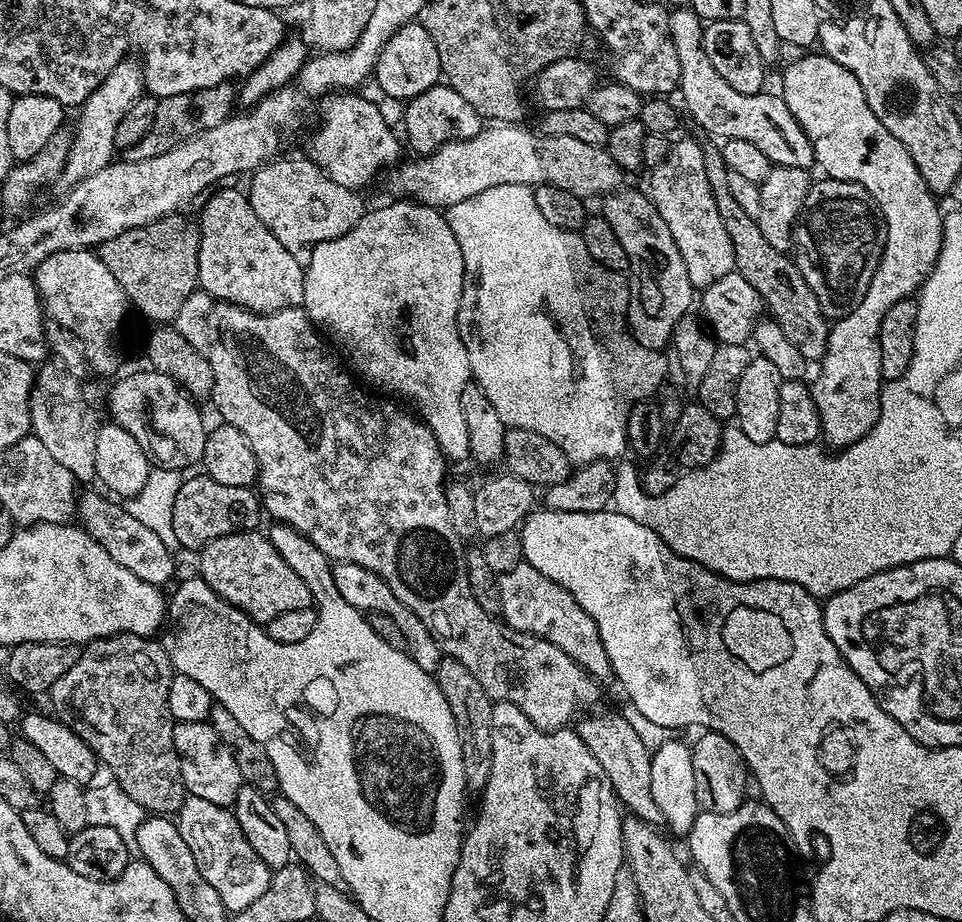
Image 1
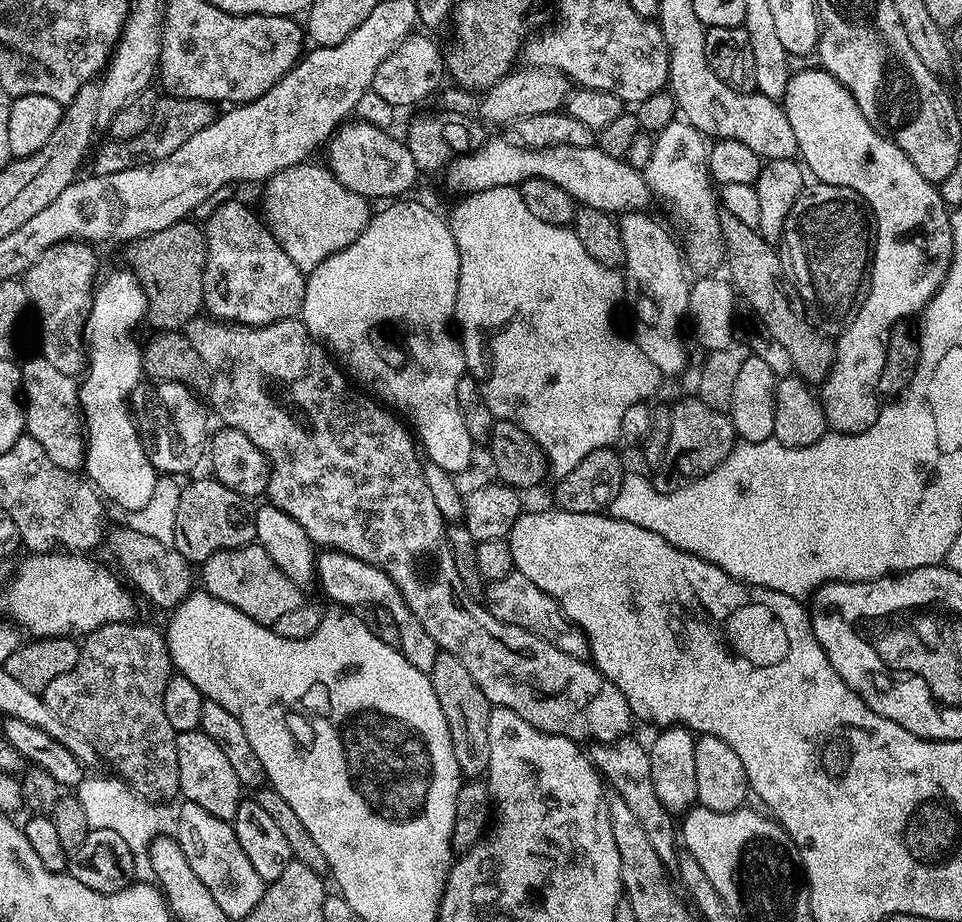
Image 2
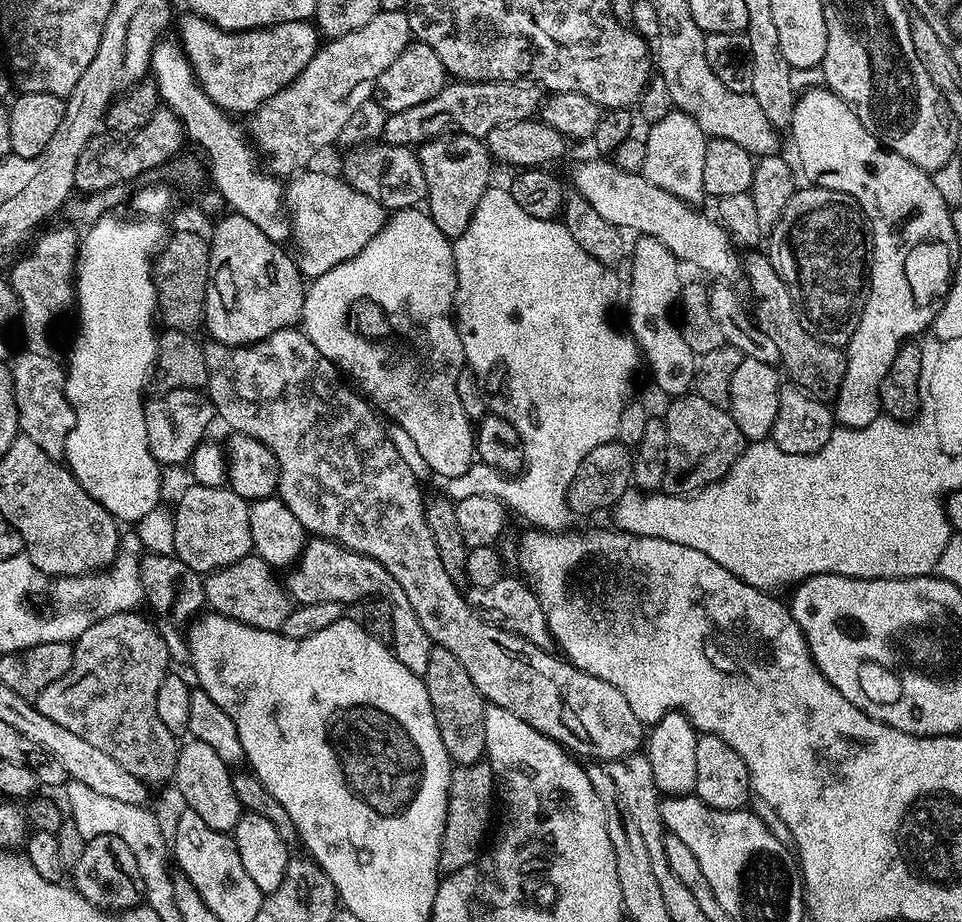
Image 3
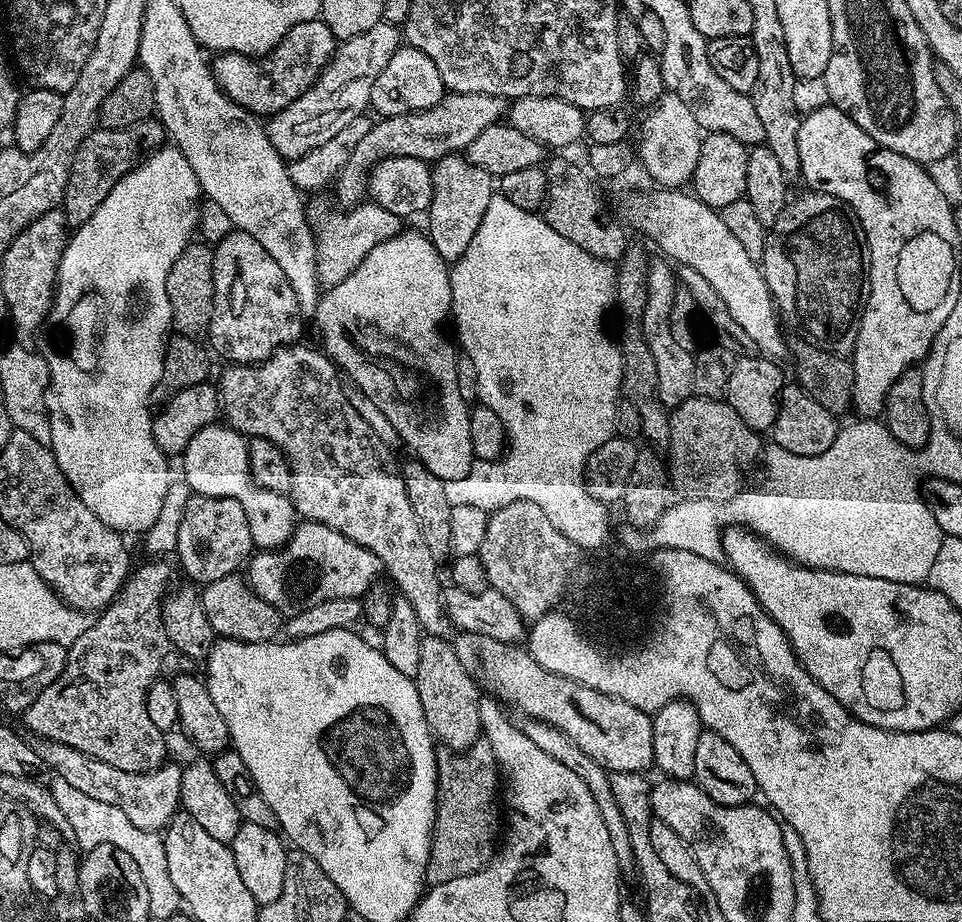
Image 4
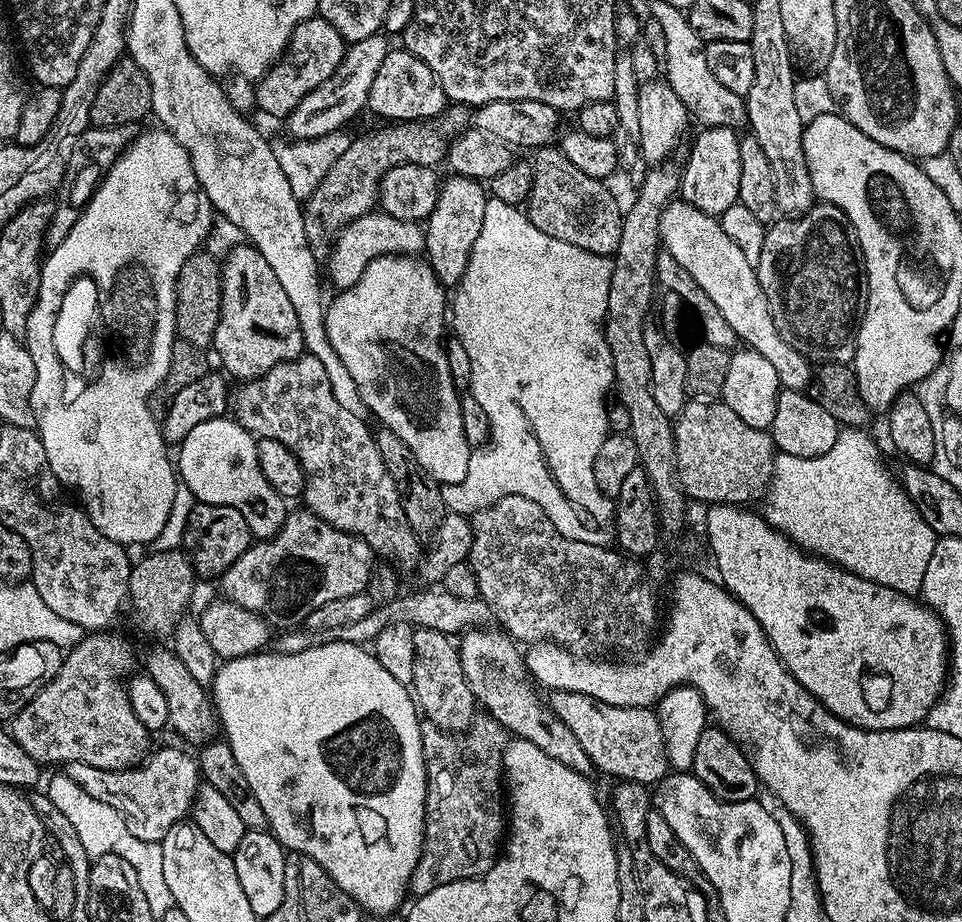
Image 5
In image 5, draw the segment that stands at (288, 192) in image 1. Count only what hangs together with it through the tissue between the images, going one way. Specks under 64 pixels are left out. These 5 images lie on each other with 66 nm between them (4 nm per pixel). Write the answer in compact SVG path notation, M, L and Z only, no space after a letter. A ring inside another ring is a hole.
M373 210L368 212L362 218L358 218L354 222L350 222L332 241L332 250L327 257L328 272L326 268L326 276L332 279L333 289L343 290L354 286L354 282L358 282L358 278L362 278L362 270L366 270L366 266L370 266L370 262L374 262L374 258L379 256L416 256L424 252L424 228L417 221L403 220L402 218L394 218L390 214L386 214L383 210Z

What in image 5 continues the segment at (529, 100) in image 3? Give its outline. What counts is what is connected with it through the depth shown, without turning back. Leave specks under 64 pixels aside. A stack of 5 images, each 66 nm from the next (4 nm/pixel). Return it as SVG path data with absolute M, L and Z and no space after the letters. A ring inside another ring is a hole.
M452 104L430 120L401 120L389 123L384 126L388 128L380 128L377 132L368 132L360 137L357 135L303 205L306 238L309 239L313 254L318 258L327 257L332 250L332 241L344 227L377 207L382 178L394 170L394 166L436 166L439 160L441 163L445 159L449 143L465 131L469 124L469 109L463 104Z

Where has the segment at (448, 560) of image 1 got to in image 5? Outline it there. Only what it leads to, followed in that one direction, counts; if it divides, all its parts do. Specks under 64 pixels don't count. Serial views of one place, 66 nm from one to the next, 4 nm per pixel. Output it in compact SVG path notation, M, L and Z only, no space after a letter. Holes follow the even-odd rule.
M302 355L297 360L274 366L258 380L243 381L239 387L230 400L231 415L253 436L274 438L274 442L282 442L286 450L295 454L304 472L302 503L307 511L322 518L330 526L365 540L377 557L393 565L415 565L421 559L421 541L406 518L394 478L390 478L382 456L378 454L373 429L368 429L369 425L365 421L354 418L353 414L338 404L330 388L326 369L318 362L318 358ZM553 691L549 696L547 705L578 738L596 770L617 776L615 779L620 782L633 780L645 786L655 786L668 775L670 769L662 742L662 726L652 708L610 706L586 694L573 692Z

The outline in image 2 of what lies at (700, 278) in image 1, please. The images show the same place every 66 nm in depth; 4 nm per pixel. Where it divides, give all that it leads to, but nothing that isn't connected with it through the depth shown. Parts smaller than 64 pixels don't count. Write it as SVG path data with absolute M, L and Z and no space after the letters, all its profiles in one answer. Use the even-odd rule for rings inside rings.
M683 118L672 121L666 130L655 133L653 154L642 169L644 181L657 201L661 200L685 228L682 252L693 273L712 274L725 263L724 239L720 229L720 208L714 181L708 169L709 141L704 133Z

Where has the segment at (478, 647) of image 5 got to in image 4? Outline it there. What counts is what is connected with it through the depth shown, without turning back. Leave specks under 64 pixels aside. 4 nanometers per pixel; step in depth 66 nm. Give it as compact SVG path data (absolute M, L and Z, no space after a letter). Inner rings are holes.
M523 717L518 727L526 734L526 738L530 738L530 742L533 742L534 746L541 747L546 754L557 759L562 766L565 766L568 770L573 770L574 774L585 783L586 788L590 790L590 794L594 797L594 802L598 805L598 814L602 814L602 822L606 822L606 830L610 834L610 843L614 845L614 858L618 858L621 873L628 874L630 870L632 872L636 868L636 858L630 844L630 830L626 828L626 818L622 816L622 810L618 808L618 802L614 799L614 792L610 787L610 774L605 771L600 763L594 761L594 758L590 758L588 754L583 753L570 738L566 737L566 734L562 734L556 727L528 717Z

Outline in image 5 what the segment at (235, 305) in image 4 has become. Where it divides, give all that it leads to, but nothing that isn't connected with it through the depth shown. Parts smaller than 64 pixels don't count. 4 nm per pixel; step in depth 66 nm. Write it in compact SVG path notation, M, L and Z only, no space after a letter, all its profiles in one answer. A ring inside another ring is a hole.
M248 242L237 244L223 257L220 270L220 321L214 330L211 347L216 348L216 356L221 364L219 367L229 377L237 376L237 381L240 382L258 380L274 366L297 360L305 355L302 330L299 329L298 315L290 304L290 298L282 290L282 285L269 263L262 258L258 249Z

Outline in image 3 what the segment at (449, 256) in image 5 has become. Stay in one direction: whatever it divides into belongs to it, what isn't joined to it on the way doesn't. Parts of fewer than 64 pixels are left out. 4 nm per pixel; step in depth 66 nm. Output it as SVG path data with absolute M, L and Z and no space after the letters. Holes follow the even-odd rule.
M445 134L419 145L418 155L422 166L422 178L426 178L426 211L429 218L444 236L461 236L466 226L470 226L470 218L482 194L487 192L493 183L494 161L488 155L487 143L478 136Z

